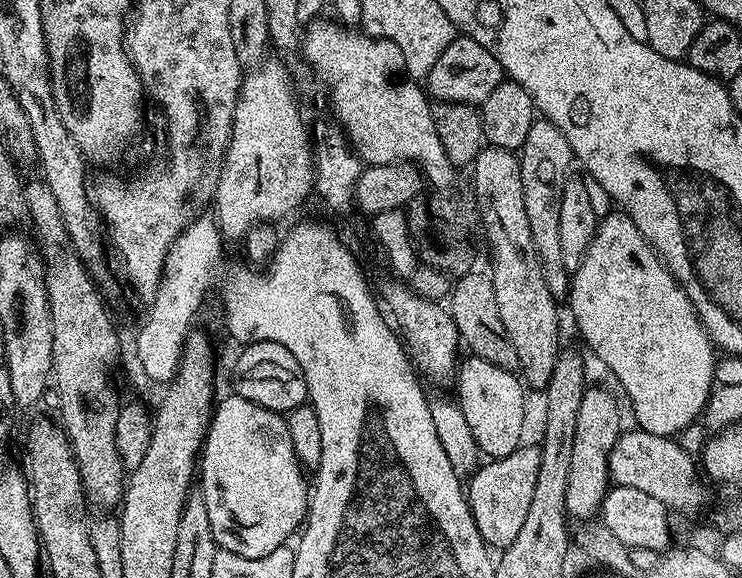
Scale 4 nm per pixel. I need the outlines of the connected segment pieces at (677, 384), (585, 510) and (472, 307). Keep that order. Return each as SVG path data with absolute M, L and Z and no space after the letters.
M612 210L597 223L596 233L582 258L582 262L576 267L575 272L571 273L566 302L567 305L571 306L574 318L577 319L579 339L584 339L588 343L586 345L587 351L593 352L605 363L607 371L616 375L616 380L620 383L621 390L628 395L628 400L632 403L632 412L636 415L637 422L640 423L637 424L639 431L676 438L681 435L679 432L683 428L688 428L696 419L701 419L702 413L708 404L708 397L714 389L717 353L714 351L713 342L708 336L706 329L704 329L704 324L698 318L698 314L692 305L692 300L686 294L686 290L682 290L679 282L672 277L671 270L664 265L660 255L649 246L646 238L640 233L638 226L634 226L634 222L629 216L624 215L619 210Z
M604 386L585 387L578 406L578 427L574 429L574 454L570 454L570 482L566 482L566 506L572 518L592 518L601 511L610 487L608 455L622 431L620 408Z
M479 270L467 272L459 277L450 288L450 311L458 326L461 345L471 355L482 358L494 366L507 372L519 373L518 354L510 338L506 338L506 326L502 326L502 318L498 315L498 301L494 299L494 286L491 275L484 276Z

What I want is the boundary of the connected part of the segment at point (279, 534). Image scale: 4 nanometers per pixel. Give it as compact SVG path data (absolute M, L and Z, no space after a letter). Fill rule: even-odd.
M233 394L227 396L221 404L219 401L215 405L212 423L204 436L204 446L198 457L198 488L206 498L210 530L217 545L223 551L233 552L242 558L262 558L285 547L289 543L288 539L292 535L293 539L305 523L310 484L304 481L305 469L294 454L287 419L281 413L272 412L246 398Z

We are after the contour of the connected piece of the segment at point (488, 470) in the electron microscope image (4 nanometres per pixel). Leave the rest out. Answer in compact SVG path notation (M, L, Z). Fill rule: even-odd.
M523 445L516 448L514 454L497 456L481 463L467 481L466 499L472 517L478 526L480 537L493 549L506 549L510 542L514 542L514 538L518 538L518 530L522 530L522 521L530 510L530 501L534 499L534 482L538 482L539 461L539 447Z

